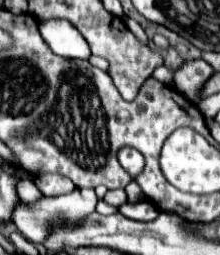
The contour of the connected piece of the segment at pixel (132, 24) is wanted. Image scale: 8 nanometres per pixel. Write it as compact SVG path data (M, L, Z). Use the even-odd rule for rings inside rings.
M128 16L123 17L123 21L127 28L144 44L148 43L148 37L144 31L144 29L140 26L138 22L129 18Z

